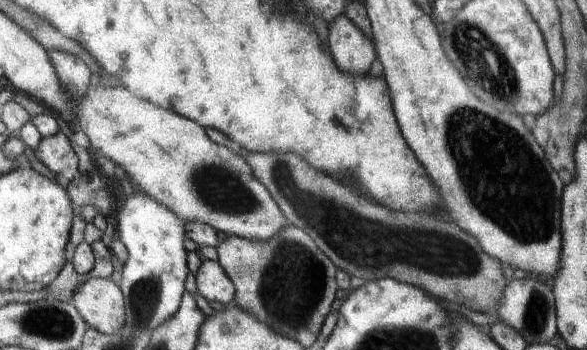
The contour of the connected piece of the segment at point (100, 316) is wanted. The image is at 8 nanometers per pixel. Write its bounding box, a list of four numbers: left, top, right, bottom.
[72,278,126,334]

